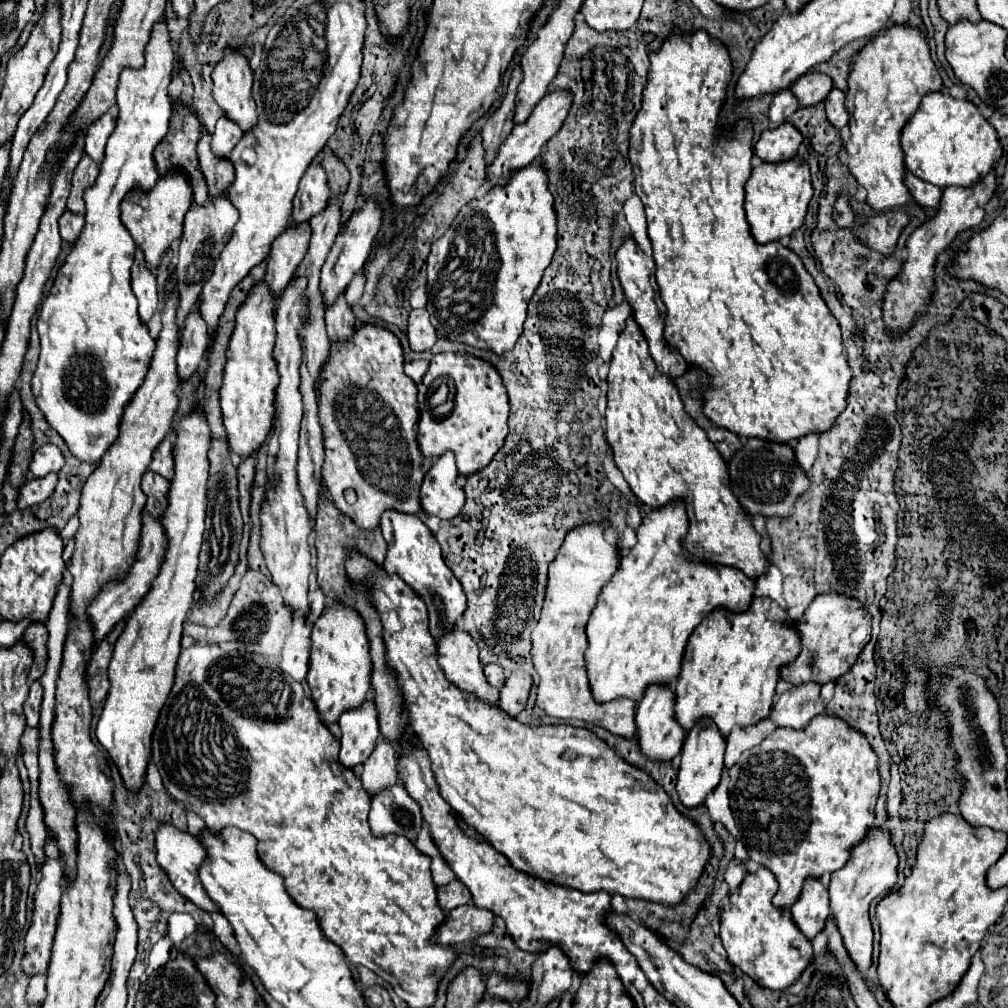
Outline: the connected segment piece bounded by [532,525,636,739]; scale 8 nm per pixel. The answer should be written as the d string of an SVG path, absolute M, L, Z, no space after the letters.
M584 525L574 529L566 537L558 557L550 563L542 617L532 631L532 657L540 675L536 705L544 709L546 715L588 721L610 731L612 735L630 739L636 735L636 703L610 701L608 705L596 705L596 701L592 701L584 669L584 649L588 647L586 623L596 607L602 587L614 575L620 561L618 549L604 541L604 529L606 525Z

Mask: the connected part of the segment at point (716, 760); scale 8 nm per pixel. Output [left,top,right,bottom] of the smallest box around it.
[676,721,726,809]

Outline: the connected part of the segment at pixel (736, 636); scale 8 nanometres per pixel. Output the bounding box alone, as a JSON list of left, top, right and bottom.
[674,597,800,737]

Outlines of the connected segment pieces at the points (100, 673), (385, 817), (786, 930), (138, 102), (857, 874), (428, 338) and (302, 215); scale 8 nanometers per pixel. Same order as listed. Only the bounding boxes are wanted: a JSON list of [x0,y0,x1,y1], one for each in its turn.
[[86,621,124,709],[370,785,422,843],[720,867,812,991],[32,13,176,463],[830,827,898,973],[408,309,436,353],[292,165,330,225]]

